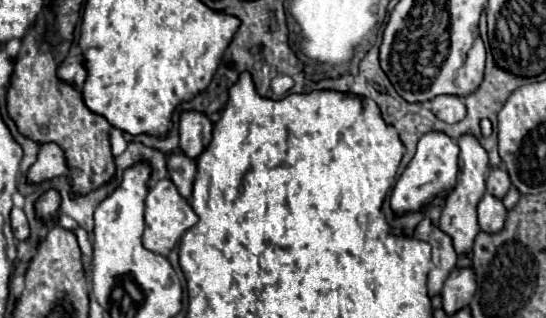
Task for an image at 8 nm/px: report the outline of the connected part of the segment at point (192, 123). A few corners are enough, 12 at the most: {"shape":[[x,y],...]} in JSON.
{"shape":[[195,110],[181,112],[179,142],[197,158],[211,142],[213,122]]}

